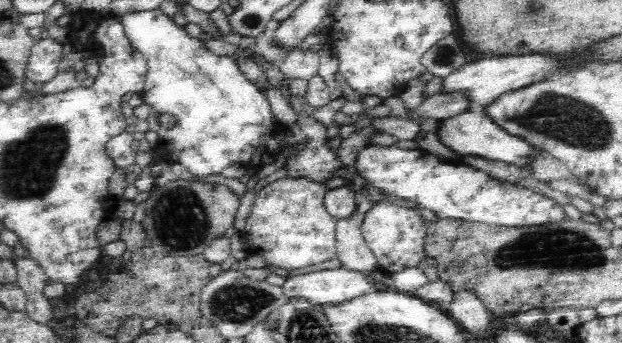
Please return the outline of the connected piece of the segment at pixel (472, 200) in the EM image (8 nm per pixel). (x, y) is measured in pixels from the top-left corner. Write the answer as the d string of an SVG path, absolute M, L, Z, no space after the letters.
M369 144L357 152L354 168L354 173L378 189L382 198L399 197L413 201L443 219L492 226L524 226L554 222L565 216L561 204L550 197L491 177L460 161L445 161L420 147L402 149L393 145Z

